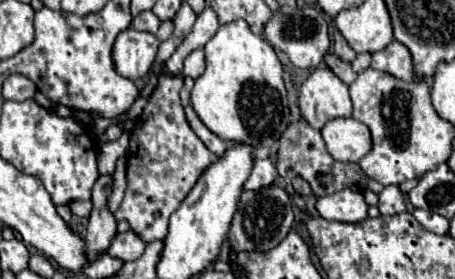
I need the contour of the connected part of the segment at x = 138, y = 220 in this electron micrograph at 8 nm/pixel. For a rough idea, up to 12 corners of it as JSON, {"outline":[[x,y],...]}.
{"outline":[[163,67],[131,133],[115,219],[145,243],[215,153]]}

